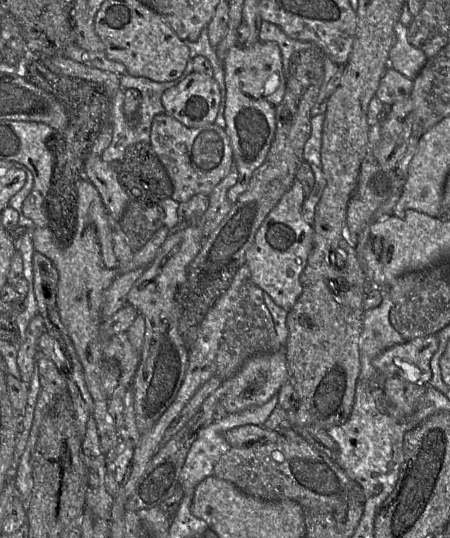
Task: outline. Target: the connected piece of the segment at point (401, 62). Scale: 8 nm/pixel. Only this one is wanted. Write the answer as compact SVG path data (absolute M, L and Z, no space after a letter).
M399 20L394 26L396 43L389 53L389 67L395 69L402 75L414 79L426 64L426 54L412 46L408 41L408 27Z

